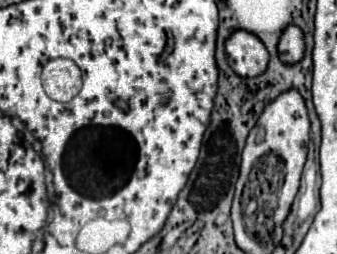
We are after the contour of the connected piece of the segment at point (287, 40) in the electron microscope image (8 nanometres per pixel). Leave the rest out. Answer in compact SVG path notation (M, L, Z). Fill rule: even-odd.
M289 24L281 38L279 38L279 46L277 46L281 60L283 62L299 62L303 58L305 52L305 44L303 44L303 30L295 24Z

